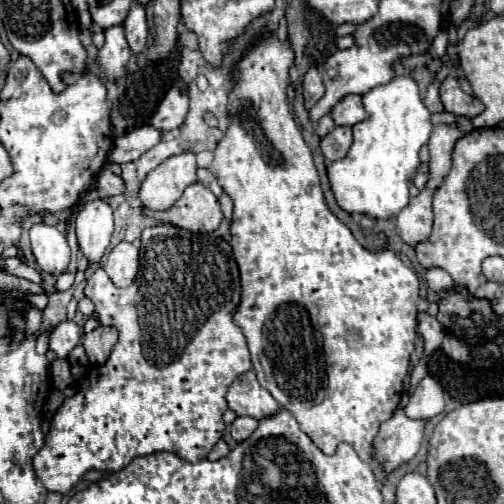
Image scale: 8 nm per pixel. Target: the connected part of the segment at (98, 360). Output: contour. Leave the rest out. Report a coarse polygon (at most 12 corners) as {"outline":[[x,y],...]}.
{"outline":[[97,326],[83,336],[91,364],[105,364],[115,344],[115,328]]}

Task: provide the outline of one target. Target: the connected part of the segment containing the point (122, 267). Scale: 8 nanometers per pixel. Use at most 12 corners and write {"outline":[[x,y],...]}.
{"outline":[[119,242],[105,272],[117,288],[139,272],[139,248]]}

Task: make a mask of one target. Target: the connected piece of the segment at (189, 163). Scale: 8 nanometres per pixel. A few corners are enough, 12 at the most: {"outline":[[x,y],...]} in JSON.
{"outline":[[195,154],[167,158],[141,182],[141,202],[171,208],[197,182]]}

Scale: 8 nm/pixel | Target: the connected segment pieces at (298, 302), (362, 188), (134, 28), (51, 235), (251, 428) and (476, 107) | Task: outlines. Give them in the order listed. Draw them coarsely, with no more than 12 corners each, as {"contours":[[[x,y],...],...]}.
{"contours":[[[275,34],[207,166],[257,380],[373,460],[419,278],[327,208]],[[411,76],[363,94],[367,120],[329,164],[337,204],[391,218],[431,138]],[[133,4],[123,26],[133,54],[143,52],[149,34],[145,8]],[[35,224],[31,250],[41,272],[63,274],[69,244],[57,228]],[[239,416],[231,424],[233,440],[243,442],[255,432],[257,422]],[[455,76],[443,80],[439,92],[445,110],[473,118],[485,110],[475,96],[459,88]]]}

